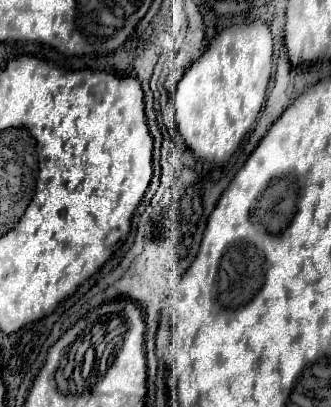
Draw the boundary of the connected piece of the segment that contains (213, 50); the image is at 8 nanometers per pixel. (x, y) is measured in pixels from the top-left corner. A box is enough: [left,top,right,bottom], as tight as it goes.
[176,21,272,163]

